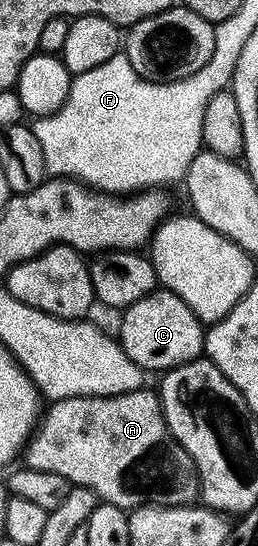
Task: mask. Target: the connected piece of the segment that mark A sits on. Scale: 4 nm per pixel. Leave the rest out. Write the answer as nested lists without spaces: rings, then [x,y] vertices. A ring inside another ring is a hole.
[[[148,387],[114,397],[68,397],[52,402],[25,443],[23,465],[35,471],[55,471],[55,475],[63,475],[70,486],[87,487],[104,504],[126,511],[148,504],[195,505],[201,496],[201,481],[193,460],[171,435],[161,410],[160,396]]]

